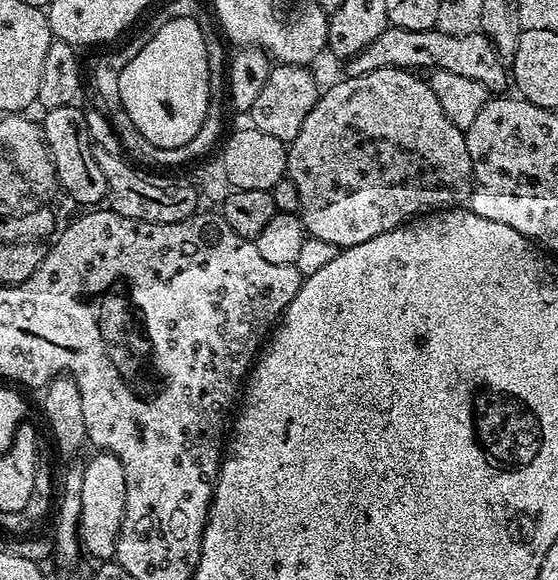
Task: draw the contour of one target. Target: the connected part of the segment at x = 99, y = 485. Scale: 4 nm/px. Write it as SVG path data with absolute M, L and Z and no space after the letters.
M94 453L86 459L84 469L84 487L81 490L81 504L78 535L81 550L91 555L95 561L113 560L116 541L120 537L120 525L126 508L126 482L124 465L115 455Z

